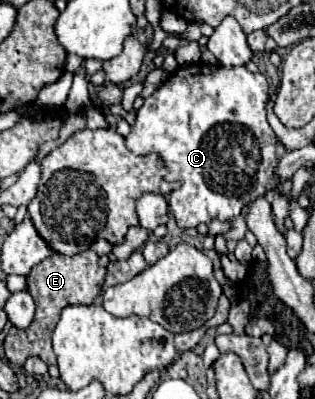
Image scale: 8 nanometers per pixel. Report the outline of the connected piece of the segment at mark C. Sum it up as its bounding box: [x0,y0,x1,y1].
[126,62,278,228]

